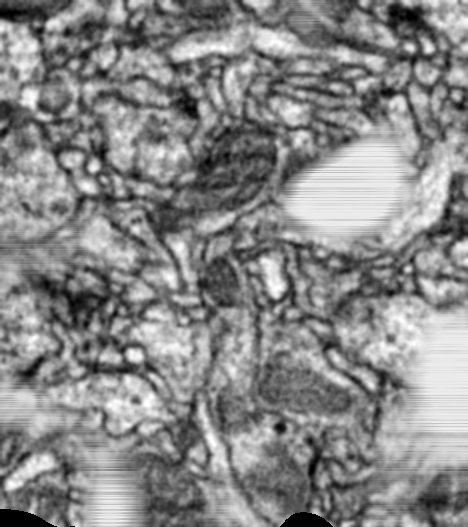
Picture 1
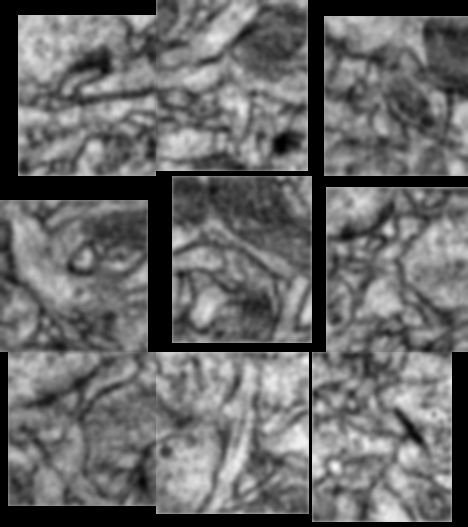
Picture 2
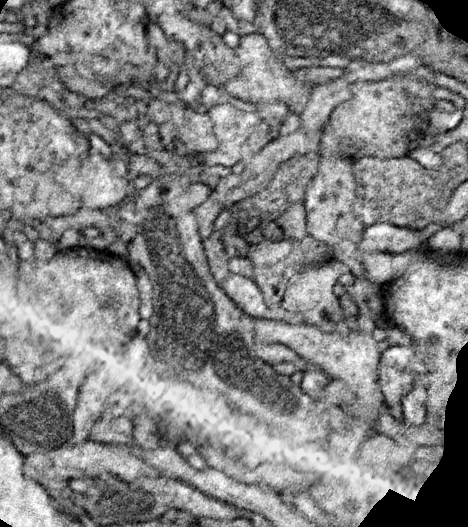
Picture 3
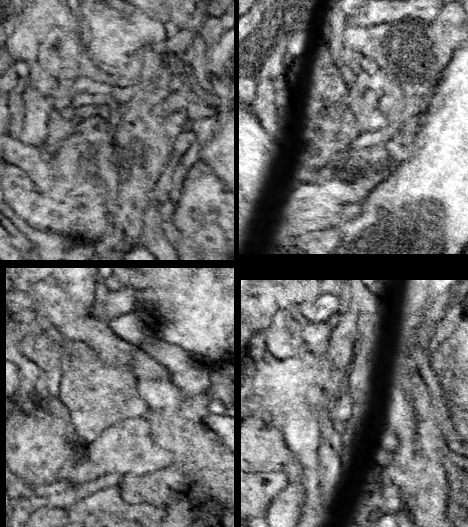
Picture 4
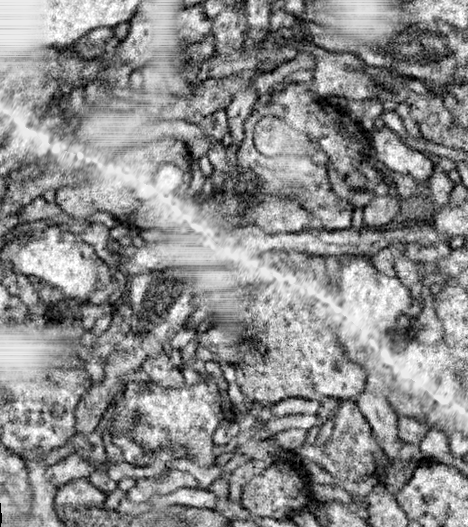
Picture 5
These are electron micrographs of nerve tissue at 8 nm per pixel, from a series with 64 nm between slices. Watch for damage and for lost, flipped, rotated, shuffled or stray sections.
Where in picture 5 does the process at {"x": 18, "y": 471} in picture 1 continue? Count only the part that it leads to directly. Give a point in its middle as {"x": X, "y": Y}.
{"x": 79, "y": 494}

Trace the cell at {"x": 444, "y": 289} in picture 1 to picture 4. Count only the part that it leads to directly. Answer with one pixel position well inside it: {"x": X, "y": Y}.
{"x": 280, "y": 339}

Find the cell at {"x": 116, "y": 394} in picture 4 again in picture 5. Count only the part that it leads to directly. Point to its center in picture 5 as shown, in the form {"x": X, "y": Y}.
{"x": 351, "y": 455}

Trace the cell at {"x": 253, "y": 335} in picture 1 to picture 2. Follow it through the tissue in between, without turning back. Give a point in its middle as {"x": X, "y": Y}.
{"x": 171, "y": 482}

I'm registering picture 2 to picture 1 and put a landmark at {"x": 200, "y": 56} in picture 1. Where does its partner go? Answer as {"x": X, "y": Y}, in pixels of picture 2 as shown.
{"x": 273, "y": 96}

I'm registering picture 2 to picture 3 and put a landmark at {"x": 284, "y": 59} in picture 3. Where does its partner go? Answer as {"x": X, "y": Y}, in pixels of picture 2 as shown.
{"x": 292, "y": 471}

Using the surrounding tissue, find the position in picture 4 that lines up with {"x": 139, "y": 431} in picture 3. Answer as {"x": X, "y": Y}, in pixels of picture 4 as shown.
{"x": 386, "y": 506}

